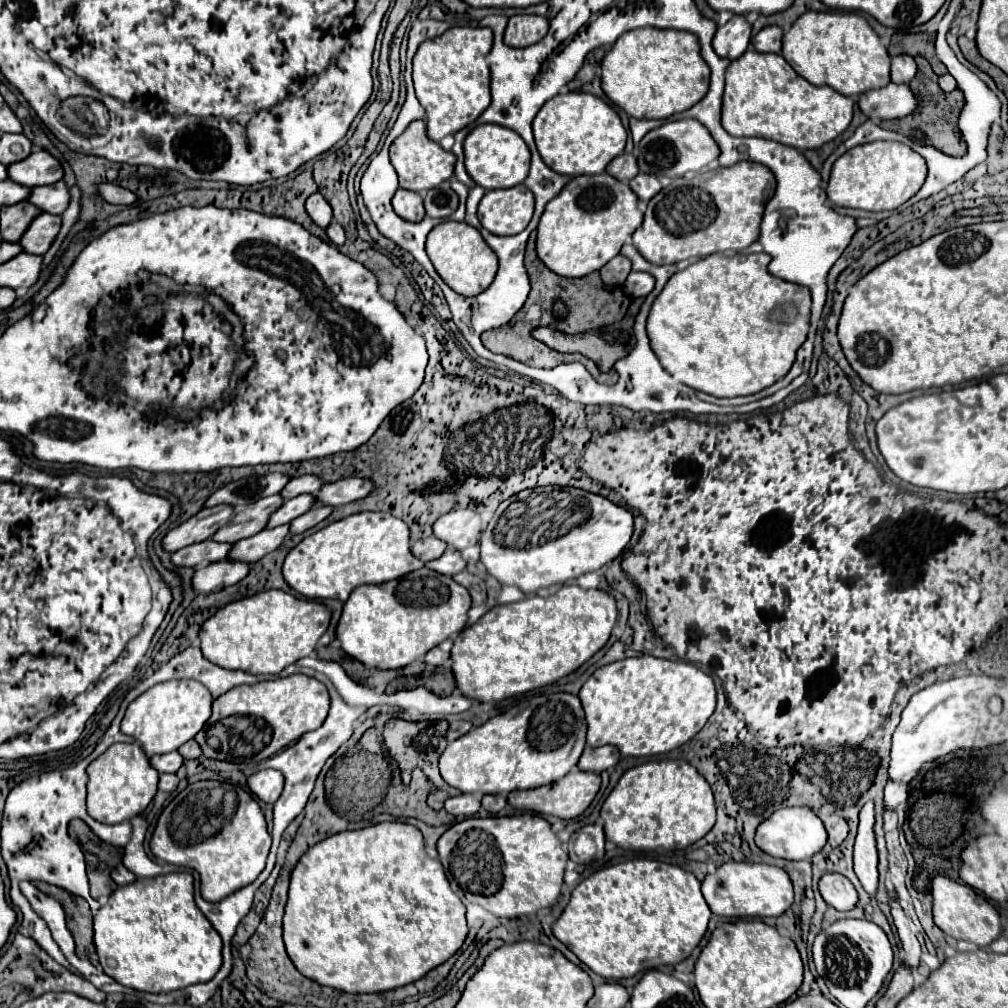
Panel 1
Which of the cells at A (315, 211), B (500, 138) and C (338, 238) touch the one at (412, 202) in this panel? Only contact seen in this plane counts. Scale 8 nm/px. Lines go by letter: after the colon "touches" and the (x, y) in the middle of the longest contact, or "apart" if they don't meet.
A: apart
B: apart
C: apart

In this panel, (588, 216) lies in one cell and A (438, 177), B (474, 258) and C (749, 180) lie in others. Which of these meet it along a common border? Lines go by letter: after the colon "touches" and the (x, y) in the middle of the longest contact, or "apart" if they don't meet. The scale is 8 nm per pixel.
A: apart
B: apart
C: touches (637, 228)

